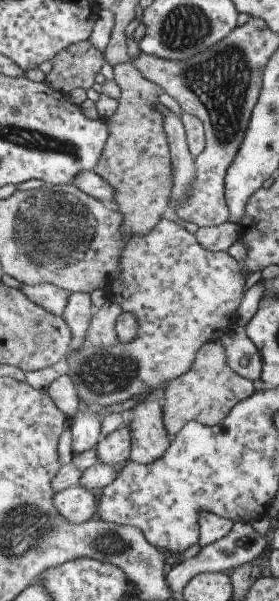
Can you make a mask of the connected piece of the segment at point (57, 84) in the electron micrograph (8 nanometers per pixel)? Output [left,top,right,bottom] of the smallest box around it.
[44,41,103,96]

